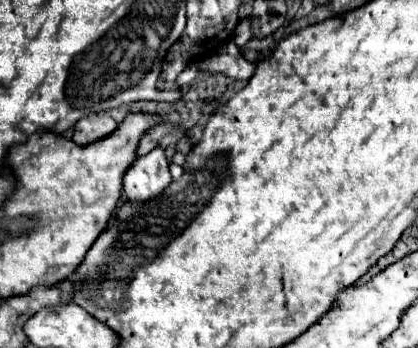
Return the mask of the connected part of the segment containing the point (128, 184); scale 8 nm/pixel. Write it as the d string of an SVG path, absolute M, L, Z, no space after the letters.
M163 147L147 153L133 161L133 165L123 175L123 189L129 201L145 201L159 195L171 183L169 161Z

